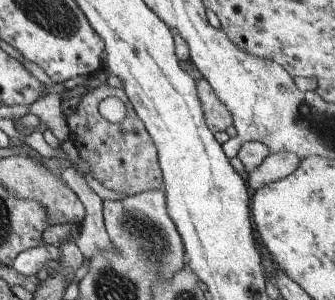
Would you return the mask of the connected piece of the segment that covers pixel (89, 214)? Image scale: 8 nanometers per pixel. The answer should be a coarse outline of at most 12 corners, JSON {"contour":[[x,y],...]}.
{"contour":[[71,166],[61,179],[86,210],[75,239],[84,258],[115,250],[105,229],[103,201]]}

